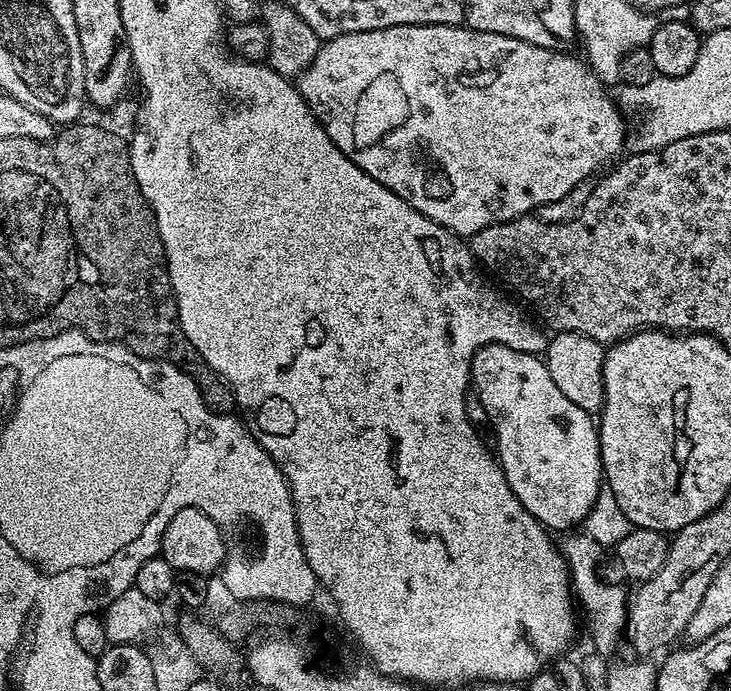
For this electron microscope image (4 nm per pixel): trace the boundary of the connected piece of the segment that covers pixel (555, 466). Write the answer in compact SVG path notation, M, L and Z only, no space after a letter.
M510 344L481 346L472 356L470 384L489 414L490 432L496 435L494 452L518 502L522 502L522 506L534 514L538 523L549 530L572 530L583 525L602 491L597 421L589 412L582 410L582 406L574 406L574 402L570 402L570 398L558 390L554 378L550 378L548 365L539 355L523 352L521 348L513 348Z

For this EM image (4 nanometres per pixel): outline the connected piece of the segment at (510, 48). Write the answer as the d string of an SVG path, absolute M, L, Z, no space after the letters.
M455 24L390 26L382 30L342 34L332 40L324 40L317 56L299 75L298 87L316 121L324 127L326 134L330 134L330 142L338 146L338 150L346 154L346 158L354 162L357 168L362 169L365 176L386 186L396 195L397 200L403 200L407 207L418 210L421 216L430 218L433 224L441 224L447 232L454 232L461 238L470 238L478 230L486 230L486 226L517 220L520 216L535 213L537 208L550 202L558 202L558 198L566 198L566 194L570 194L574 186L584 180L592 180L601 169L611 165L625 151L625 117L621 109L610 95L609 89L596 77L587 63L579 55L576 57L571 56L572 54L568 50L534 46L506 34L480 32L476 28Z

